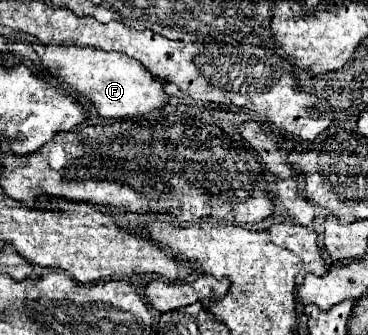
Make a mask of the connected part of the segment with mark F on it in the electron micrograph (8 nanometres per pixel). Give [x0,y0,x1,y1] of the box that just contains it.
[33,44,167,118]

